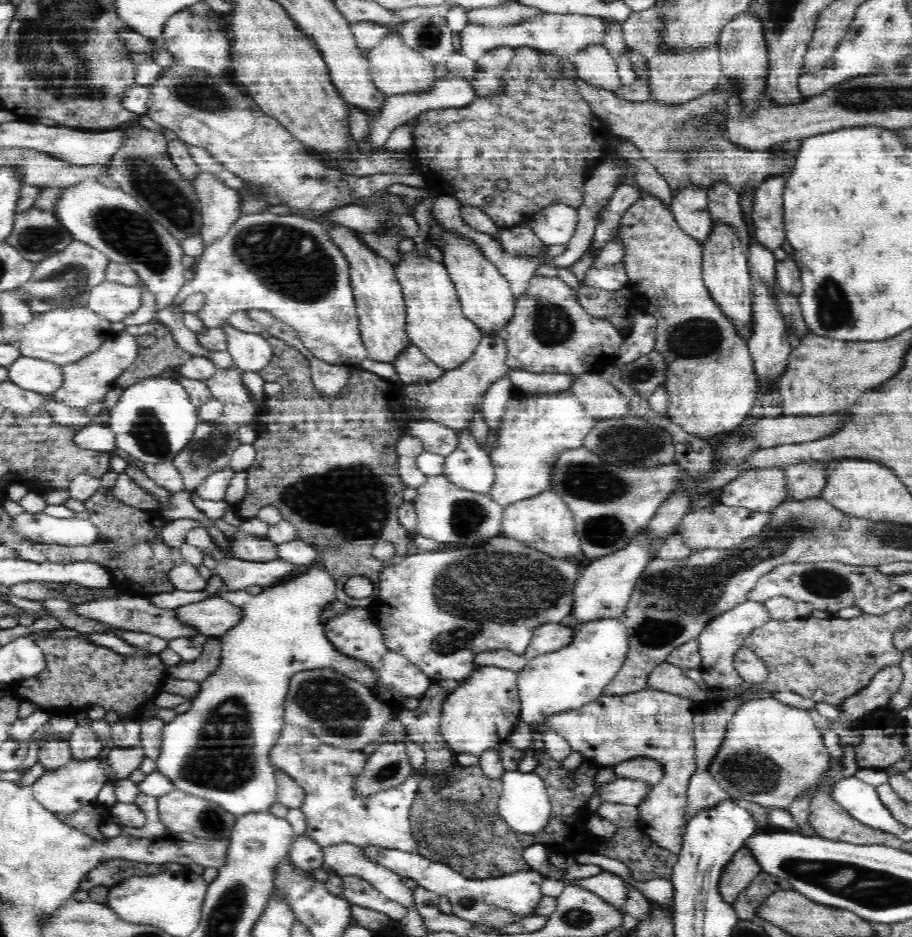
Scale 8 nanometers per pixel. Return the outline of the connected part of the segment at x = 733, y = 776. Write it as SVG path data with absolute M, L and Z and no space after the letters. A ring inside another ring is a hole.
M772 698L747 701L733 721L729 723L728 738L724 740L709 771L716 783L737 802L753 802L776 809L788 809L800 796L808 796L820 784L831 767L831 757L826 749L823 731L816 728L808 709L784 705Z

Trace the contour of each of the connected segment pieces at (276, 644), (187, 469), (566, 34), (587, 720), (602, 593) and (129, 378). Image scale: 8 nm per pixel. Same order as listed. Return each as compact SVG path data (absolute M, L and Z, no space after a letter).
M308 566L257 595L245 589L226 591L223 597L242 607L242 620L220 636L221 656L216 672L199 683L198 695L190 699L187 707L178 710L172 722L165 724L161 750L155 761L156 771L168 777L176 789L211 800L237 816L268 811L277 802L274 767L269 757L286 726L283 715L290 678L305 670L332 669L363 686L370 688L377 685L376 667L364 659L338 650L325 633L322 610L328 604L335 604L336 596L335 580L327 571L321 567L310 569Z
M228 402L224 404L224 412L218 420L212 422L199 421L197 430L194 431L190 444L186 445L173 460L179 476L183 478L183 486L186 491L198 489L210 474L229 465L233 451L240 446L238 438L238 427L253 424L257 418L257 407L251 404L237 405Z
M542 13L541 15L531 16L521 20L519 23L503 26L503 27L484 27L484 25L474 25L467 23L461 31L461 52L470 60L476 62L483 53L494 50L496 47L509 46L512 48L528 47L544 51L552 55L560 57L573 57L576 52L593 45L594 43L602 43L605 35L605 20L594 16L586 16L581 14L554 14Z
M650 688L626 695L601 695L596 701L581 706L579 710L570 710L552 714L547 721L554 729L566 739L573 752L580 752L586 759L594 760L596 764L604 764L604 767L614 767L620 762L632 758L652 758L660 762L665 775L662 780L653 786L644 801L636 806L638 809L638 826L644 835L651 838L663 849L679 855L683 845L685 832L685 811L688 809L688 790L690 778L697 770L697 755L695 754L695 742L693 735L694 716L692 710L694 703L690 700L662 691L654 691Z
M648 528L640 531L640 536L635 536L620 550L614 551L605 557L593 559L578 578L576 597L574 598L573 612L568 621L578 628L583 622L601 618L619 618L626 610L630 594L634 585L652 558L652 544L648 538Z
M158 320L138 326L125 326L124 330L134 337L154 334L158 342L152 348L139 348L136 361L115 378L116 386L122 389L158 373L173 370L193 358L192 354L177 346L169 327Z

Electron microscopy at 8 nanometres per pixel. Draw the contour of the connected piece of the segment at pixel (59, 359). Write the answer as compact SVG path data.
M87 306L70 309L58 307L45 313L34 314L29 324L21 330L17 346L21 356L40 358L63 367L90 356L104 342L117 338L118 333L110 329L110 323Z

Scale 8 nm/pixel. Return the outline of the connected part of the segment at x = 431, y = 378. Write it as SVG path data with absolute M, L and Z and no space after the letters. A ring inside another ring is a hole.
M411 344L409 349L393 362L399 374L400 383L426 384L437 381L446 371L428 359L418 347Z

